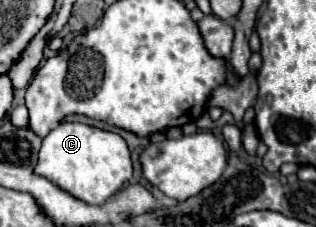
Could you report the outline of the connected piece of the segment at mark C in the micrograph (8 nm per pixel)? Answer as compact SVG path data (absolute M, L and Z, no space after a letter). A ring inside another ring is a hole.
M63 122L43 138L35 174L51 180L77 200L99 206L129 182L133 168L129 148L119 134L79 122Z

